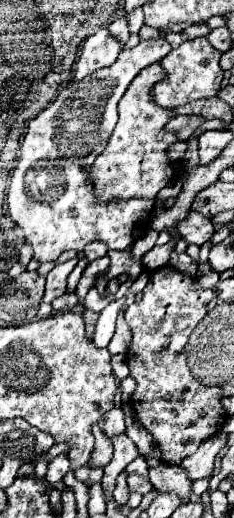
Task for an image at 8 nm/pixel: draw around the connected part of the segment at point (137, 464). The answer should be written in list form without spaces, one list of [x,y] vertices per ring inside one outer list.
[[[137,456],[127,468],[125,468],[125,474],[139,474],[139,476],[147,476],[147,470],[149,470],[149,466],[147,466],[147,462],[145,462],[145,458],[143,456]]]

